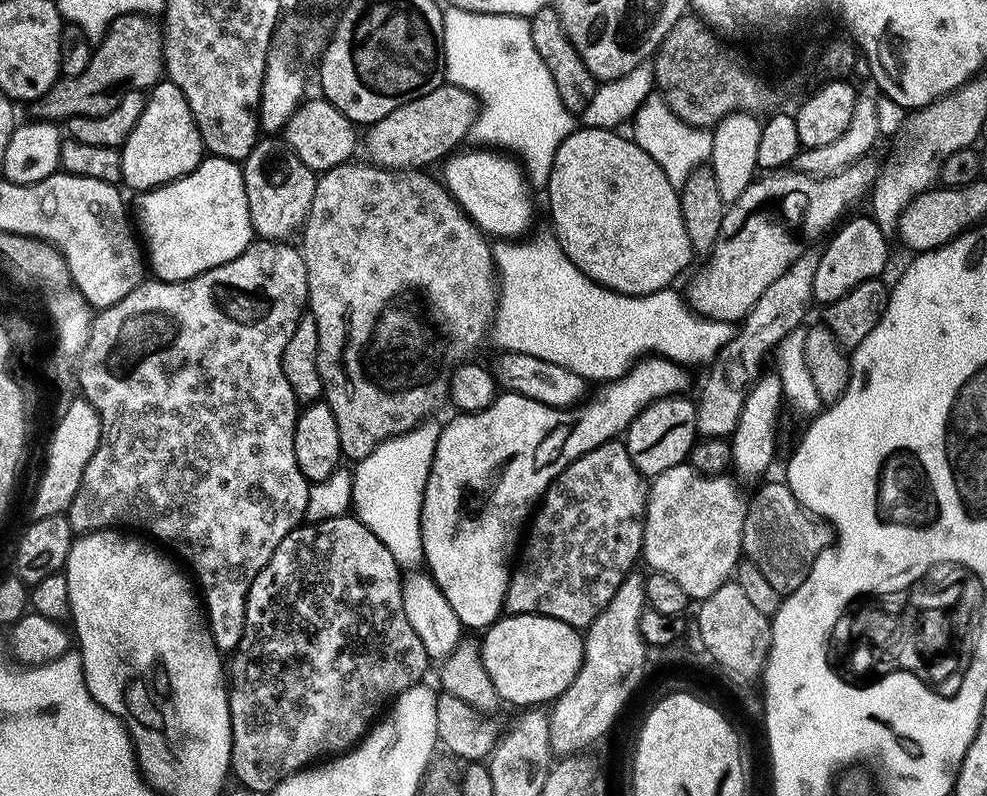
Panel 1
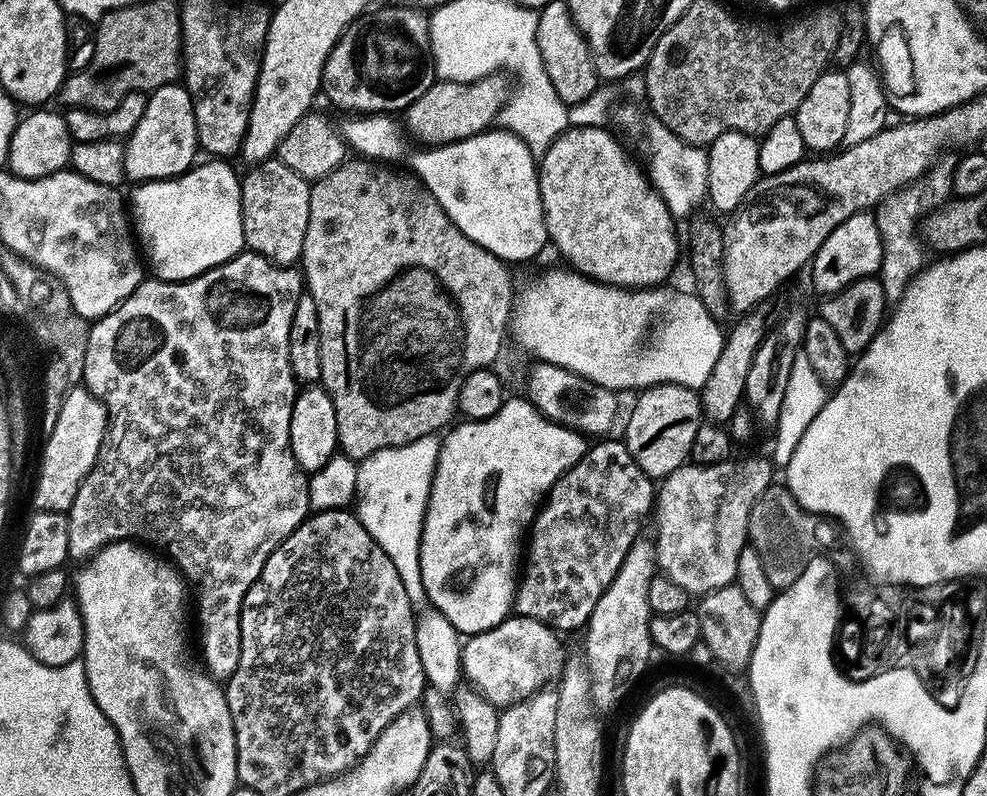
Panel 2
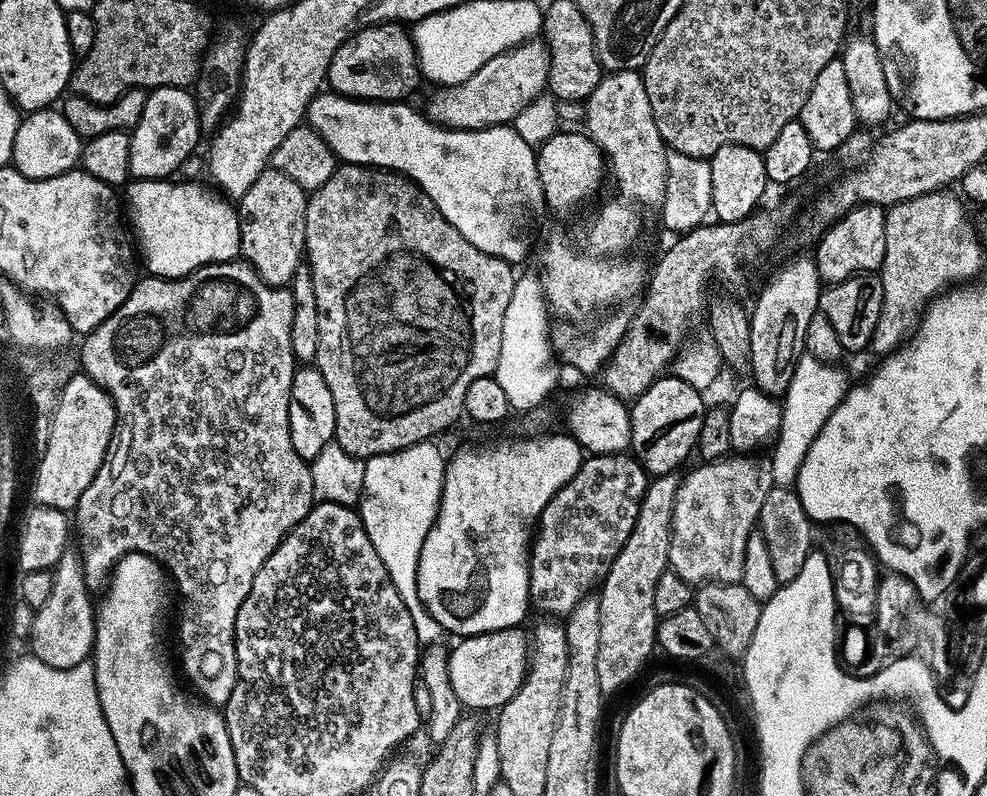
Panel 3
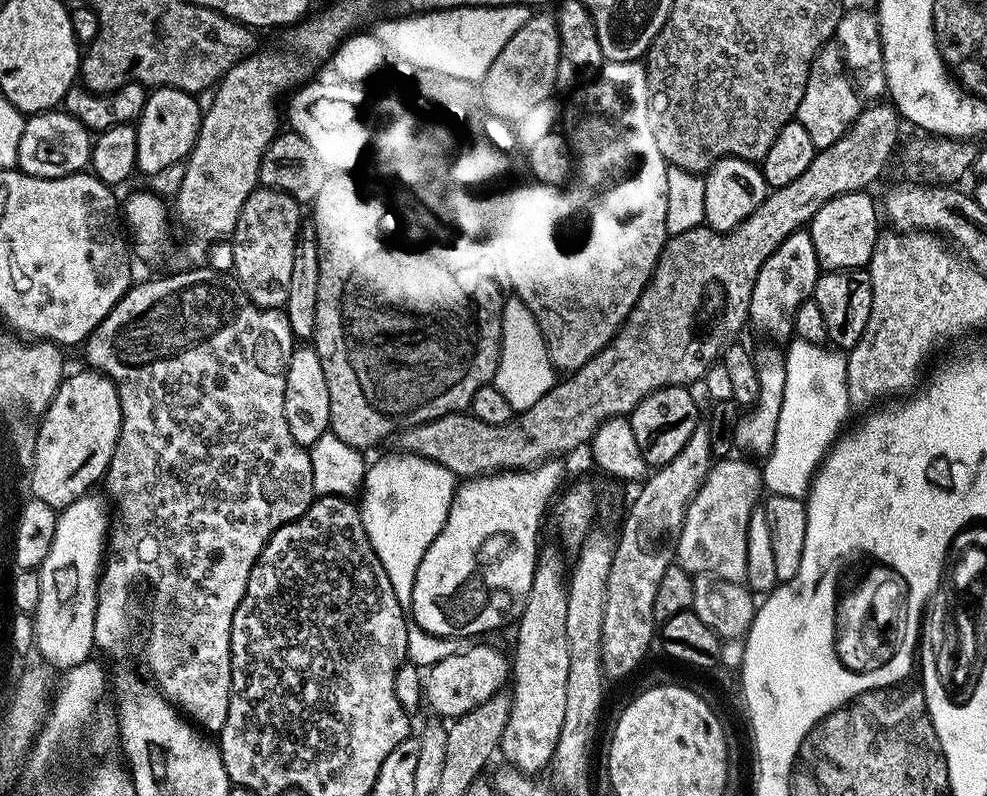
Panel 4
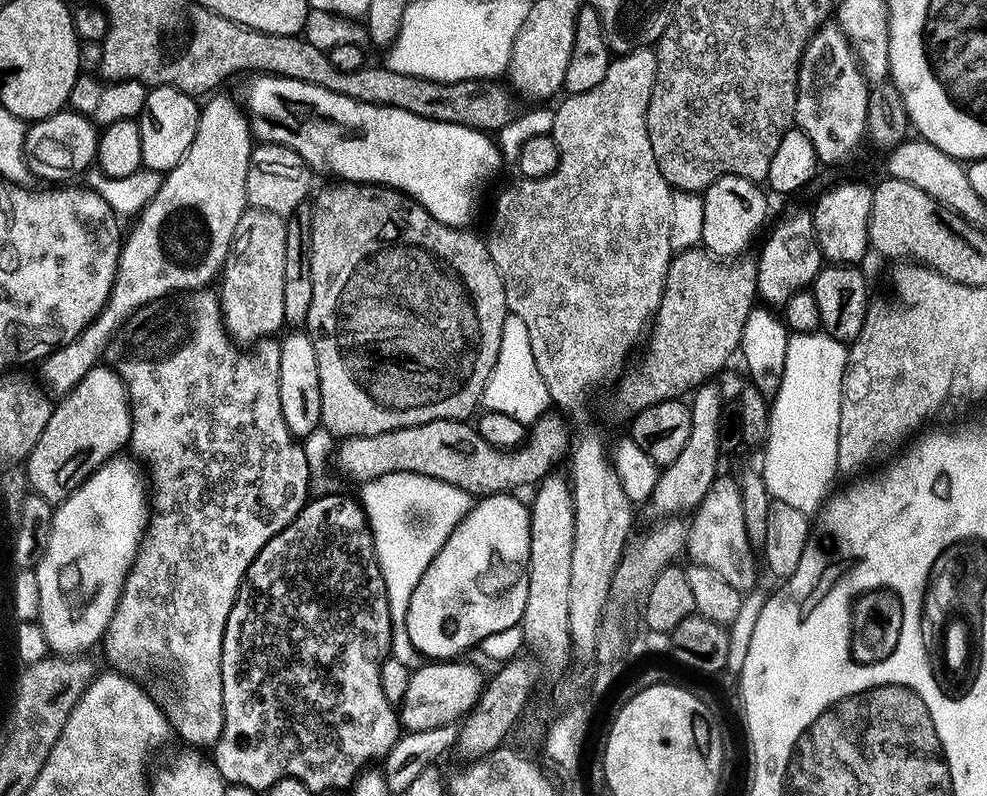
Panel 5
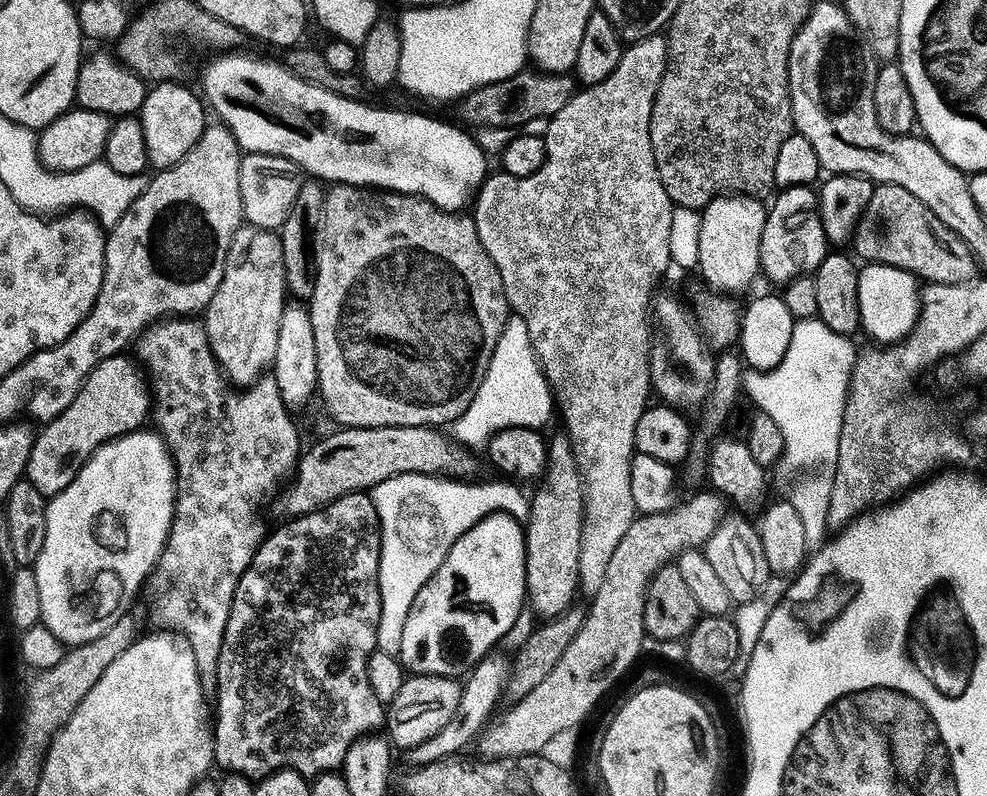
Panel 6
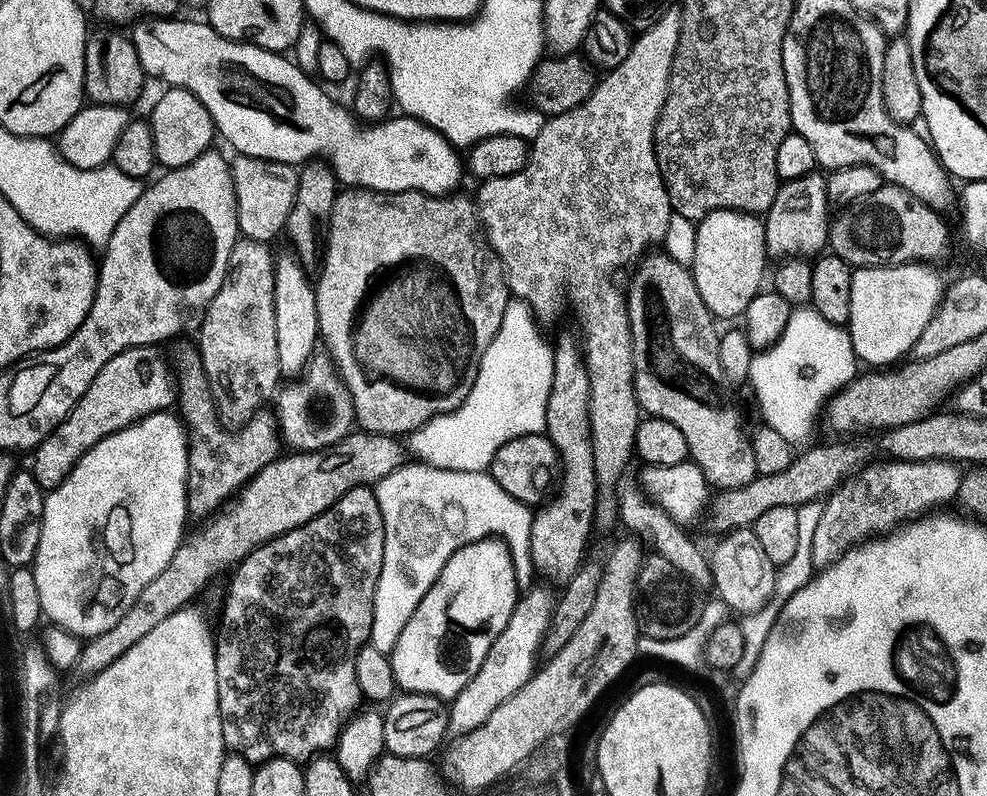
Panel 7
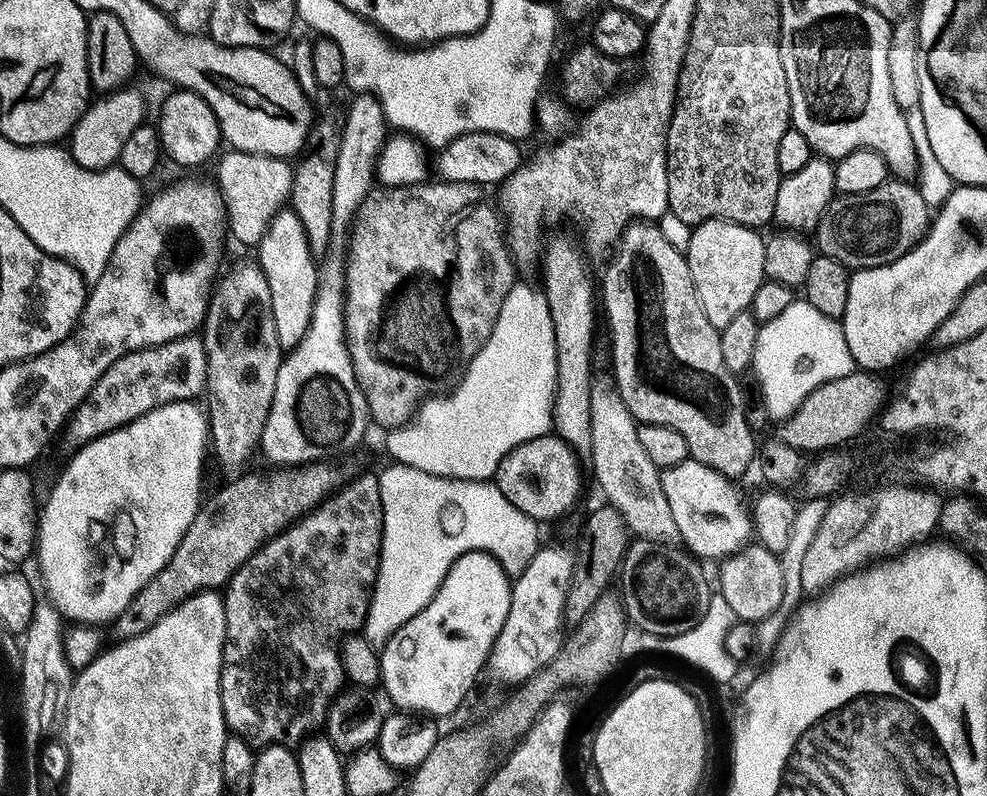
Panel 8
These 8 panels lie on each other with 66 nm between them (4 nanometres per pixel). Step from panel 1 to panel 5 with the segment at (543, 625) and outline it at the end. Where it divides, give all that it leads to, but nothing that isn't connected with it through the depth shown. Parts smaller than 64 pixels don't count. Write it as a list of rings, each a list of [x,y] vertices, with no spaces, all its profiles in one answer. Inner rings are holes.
[[[453,658],[443,662],[424,662],[411,673],[404,688],[404,705],[399,705],[401,725],[409,732],[430,730],[438,726],[456,724],[472,711],[486,683],[485,677],[472,664]]]

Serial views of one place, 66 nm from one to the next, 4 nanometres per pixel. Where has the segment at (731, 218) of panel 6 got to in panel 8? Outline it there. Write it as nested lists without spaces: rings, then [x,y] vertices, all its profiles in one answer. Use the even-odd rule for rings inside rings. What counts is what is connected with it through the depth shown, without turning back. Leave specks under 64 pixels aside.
[[[707,220],[695,225],[691,231],[692,237],[686,251],[690,278],[694,278],[694,290],[698,294],[706,318],[710,318],[712,325],[717,330],[721,330],[729,326],[738,314],[751,309],[754,294],[758,290],[758,286],[766,279],[764,274],[765,237],[755,228],[747,228],[729,220]]]

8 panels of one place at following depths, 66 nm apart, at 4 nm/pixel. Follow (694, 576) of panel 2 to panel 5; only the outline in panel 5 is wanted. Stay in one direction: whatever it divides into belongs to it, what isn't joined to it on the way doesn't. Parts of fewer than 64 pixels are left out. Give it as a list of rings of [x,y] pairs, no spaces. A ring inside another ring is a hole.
[[[725,474],[717,475],[716,480],[712,483],[712,489],[702,498],[702,502],[691,513],[690,523],[687,525],[688,539],[686,552],[692,555],[690,558],[692,564],[701,564],[707,568],[718,570],[718,574],[722,574],[722,578],[726,578],[726,582],[730,582],[730,586],[734,586],[742,594],[753,591],[757,587],[756,584],[756,560],[758,564],[758,556],[754,553],[754,545],[749,542],[746,534],[746,518],[742,514],[742,494],[740,493],[739,483],[735,479],[732,480]]]

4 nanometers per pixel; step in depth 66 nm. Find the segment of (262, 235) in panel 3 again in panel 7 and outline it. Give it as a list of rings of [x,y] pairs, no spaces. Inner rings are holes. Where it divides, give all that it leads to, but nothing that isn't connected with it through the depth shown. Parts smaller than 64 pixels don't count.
[[[237,239],[234,250],[230,250],[230,262],[228,263],[228,273],[222,282],[222,286],[218,290],[218,294],[214,294],[214,298],[208,303],[208,308],[204,311],[204,318],[198,325],[198,333],[200,332],[200,344],[198,343],[198,351],[200,353],[200,361],[204,367],[204,373],[208,379],[208,389],[212,392],[212,399],[216,401],[216,414],[225,429],[239,430],[250,417],[256,415],[265,407],[264,404],[273,399],[277,395],[278,385],[281,383],[282,377],[280,367],[278,366],[278,338],[274,338],[274,270],[276,262],[274,252],[271,252],[269,245],[263,240],[245,240]]]

